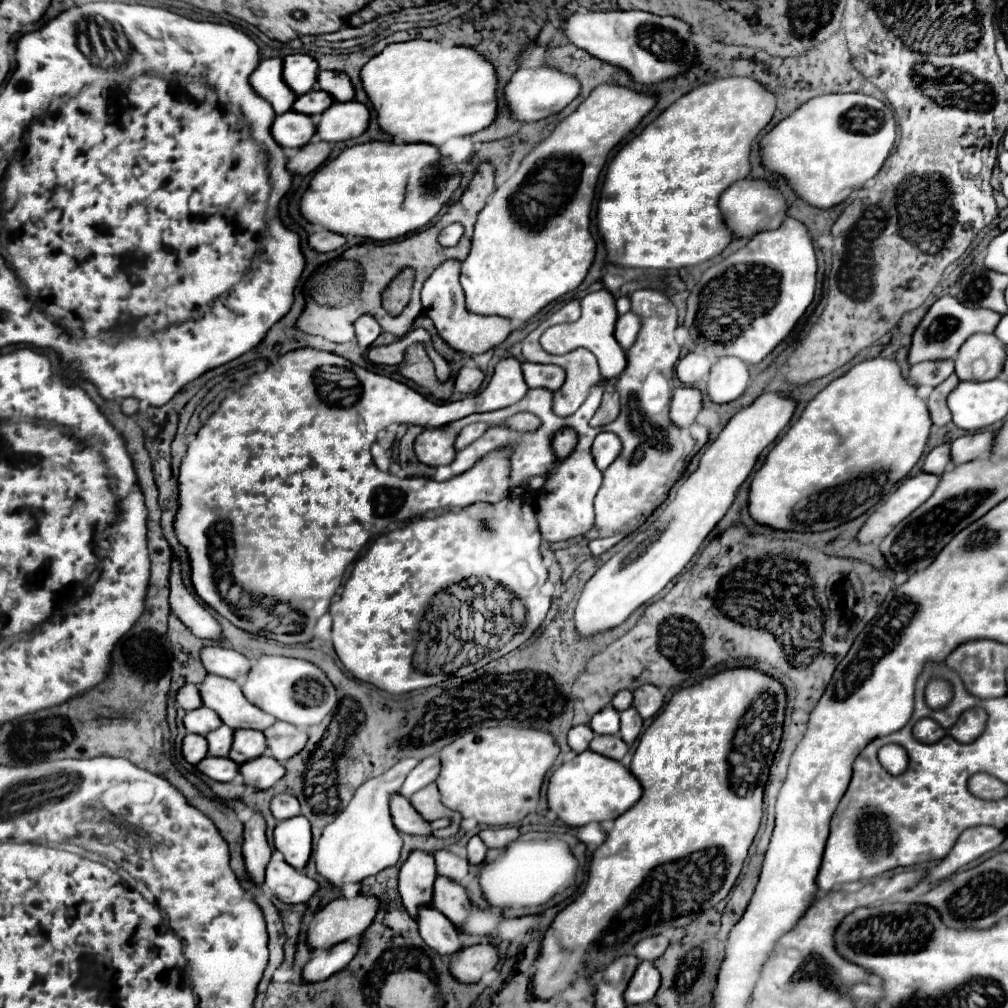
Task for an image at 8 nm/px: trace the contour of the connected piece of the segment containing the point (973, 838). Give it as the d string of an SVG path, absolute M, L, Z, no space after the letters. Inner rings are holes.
M976 826L976 828L966 830L958 838L950 856L944 858L936 868L932 868L928 872L926 882L934 882L934 880L940 880L940 878L946 878L946 876L954 874L964 864L984 856L986 852L996 850L1004 842L1004 838L1006 838L1006 832L1002 832L994 826Z

